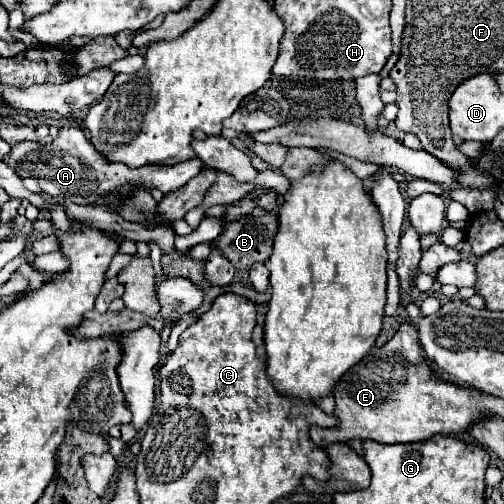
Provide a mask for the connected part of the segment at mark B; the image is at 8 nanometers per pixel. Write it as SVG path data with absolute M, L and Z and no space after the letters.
M254 210L246 222L230 222L230 226L224 224L216 246L236 270L250 270L252 264L266 262L270 258L276 230L278 216L274 212Z

